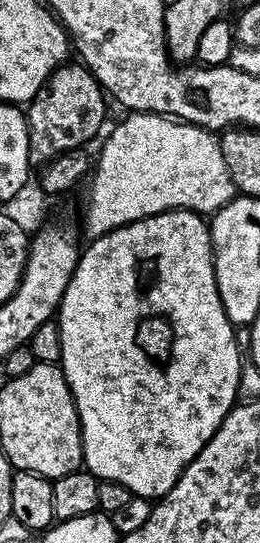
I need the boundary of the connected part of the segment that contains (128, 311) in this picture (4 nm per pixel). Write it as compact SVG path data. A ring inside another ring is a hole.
M165 210L147 218L136 220L127 226L116 228L104 236L93 239L90 247L78 255L72 280L58 306L56 321L62 345L62 375L70 385L74 407L78 410L78 423L82 425L82 460L85 469L99 480L112 480L124 484L131 495L157 500L166 495L178 483L188 463L212 440L220 428L224 416L236 404L239 397L238 384L241 380L244 358L238 355L240 343L235 334L234 323L228 320L220 292L216 288L214 275L214 250L210 247L210 228L203 215L192 210Z

